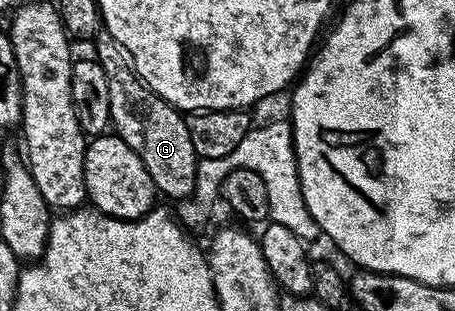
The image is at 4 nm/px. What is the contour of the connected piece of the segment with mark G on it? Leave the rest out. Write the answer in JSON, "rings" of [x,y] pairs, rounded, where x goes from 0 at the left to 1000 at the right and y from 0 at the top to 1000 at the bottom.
{"rings":[[[231,96],[215,106],[204,132],[204,177],[215,209],[229,225],[229,251],[237,264],[237,341],[242,344],[242,395],[248,421],[316,521],[316,547],[334,572],[341,608],[356,617],[380,650],[420,640],[433,579],[435,498],[422,482],[422,444],[413,444],[409,373],[393,350],[374,338],[367,322],[345,309],[303,244],[286,180],[255,135],[246,109]]]}

